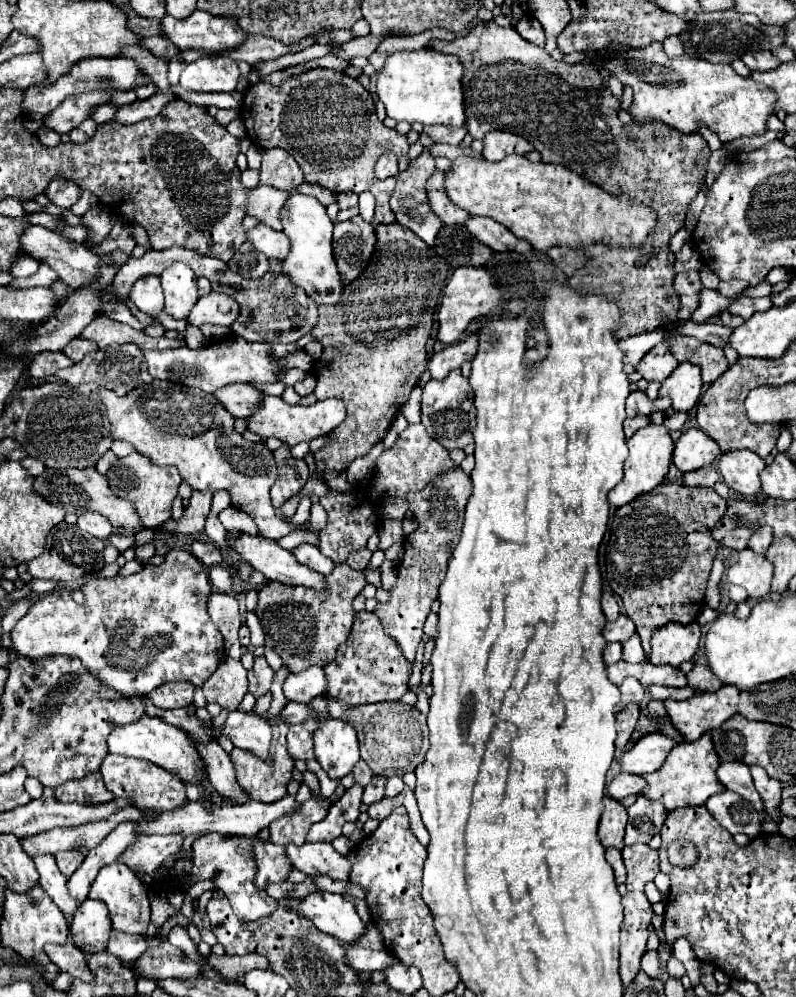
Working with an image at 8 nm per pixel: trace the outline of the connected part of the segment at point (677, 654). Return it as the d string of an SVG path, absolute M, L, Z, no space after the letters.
M670 622L654 630L650 640L650 664L672 664L692 660L700 644L700 624L690 622L688 626Z

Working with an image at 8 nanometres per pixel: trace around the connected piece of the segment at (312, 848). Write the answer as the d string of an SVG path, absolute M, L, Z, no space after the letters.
M290 842L286 844L286 856L294 868L308 876L330 874L332 878L346 880L350 874L350 862L326 842L304 842L302 846Z

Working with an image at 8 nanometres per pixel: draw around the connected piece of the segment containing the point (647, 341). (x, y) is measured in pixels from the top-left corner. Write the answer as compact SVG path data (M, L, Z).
M654 330L654 332L648 332L648 334L640 334L640 336L632 336L632 338L626 338L626 340L620 340L620 348L626 352L626 364L632 364L636 366L642 356L654 348L656 344L662 342L662 332L660 330Z

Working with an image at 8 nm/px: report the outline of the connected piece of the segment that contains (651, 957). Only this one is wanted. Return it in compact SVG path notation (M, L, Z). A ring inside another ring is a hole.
M648 950L644 956L642 956L642 970L652 976L652 978L660 978L660 980L668 980L668 974L660 968L660 962L658 962L658 952L656 950Z

